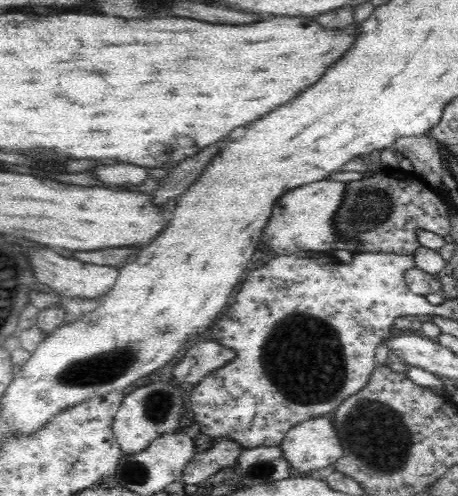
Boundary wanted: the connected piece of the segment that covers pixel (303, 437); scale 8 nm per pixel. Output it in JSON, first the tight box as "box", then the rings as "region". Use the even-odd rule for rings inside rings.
{"box":[279,413,343,476],"region":[[[333,413],[318,415],[289,429],[279,447],[284,459],[292,466],[293,472],[301,476],[330,467],[343,454],[343,446],[333,425]]]}

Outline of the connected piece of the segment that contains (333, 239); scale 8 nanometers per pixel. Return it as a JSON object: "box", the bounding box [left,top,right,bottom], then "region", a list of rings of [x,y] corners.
{"box":[262,179,358,256],"region":[[[322,179],[285,192],[272,210],[272,218],[264,228],[262,242],[268,244],[278,256],[299,251],[328,252],[335,250],[358,250],[357,242],[338,238],[333,218],[342,202],[346,185],[343,182]]]}

